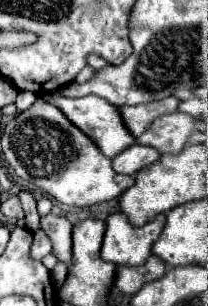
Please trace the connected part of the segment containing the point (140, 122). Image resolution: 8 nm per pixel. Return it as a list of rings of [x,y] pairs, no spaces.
[[[169,96],[161,101],[151,101],[145,105],[135,105],[135,107],[121,107],[121,115],[123,121],[127,125],[127,129],[133,133],[133,137],[139,137],[141,133],[145,133],[151,125],[153,119],[165,115],[165,113],[175,113],[179,107],[179,99],[175,96]]]

